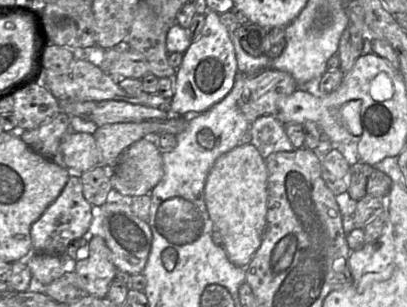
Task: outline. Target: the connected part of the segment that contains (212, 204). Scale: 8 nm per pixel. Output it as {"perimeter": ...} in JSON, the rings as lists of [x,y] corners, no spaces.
{"perimeter":[[[238,145],[216,159],[207,176],[204,197],[214,229],[222,236],[228,259],[239,267],[246,267],[261,244],[268,202],[266,161],[254,145]]]}

